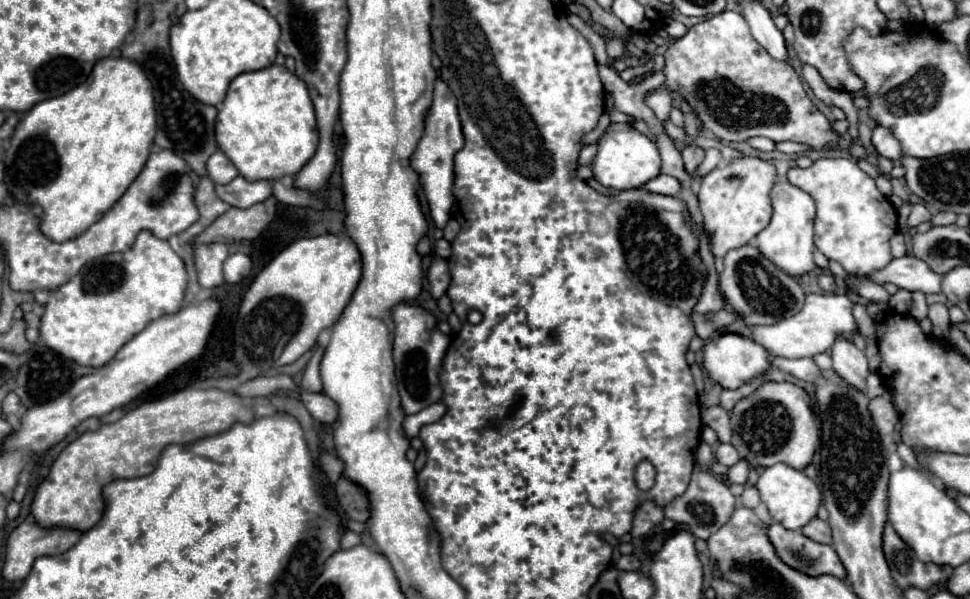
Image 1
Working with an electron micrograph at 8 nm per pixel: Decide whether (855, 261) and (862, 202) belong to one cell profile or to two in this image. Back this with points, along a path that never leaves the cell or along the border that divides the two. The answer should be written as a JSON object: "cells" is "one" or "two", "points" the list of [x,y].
{"cells":"one","points":[[854,208]]}

